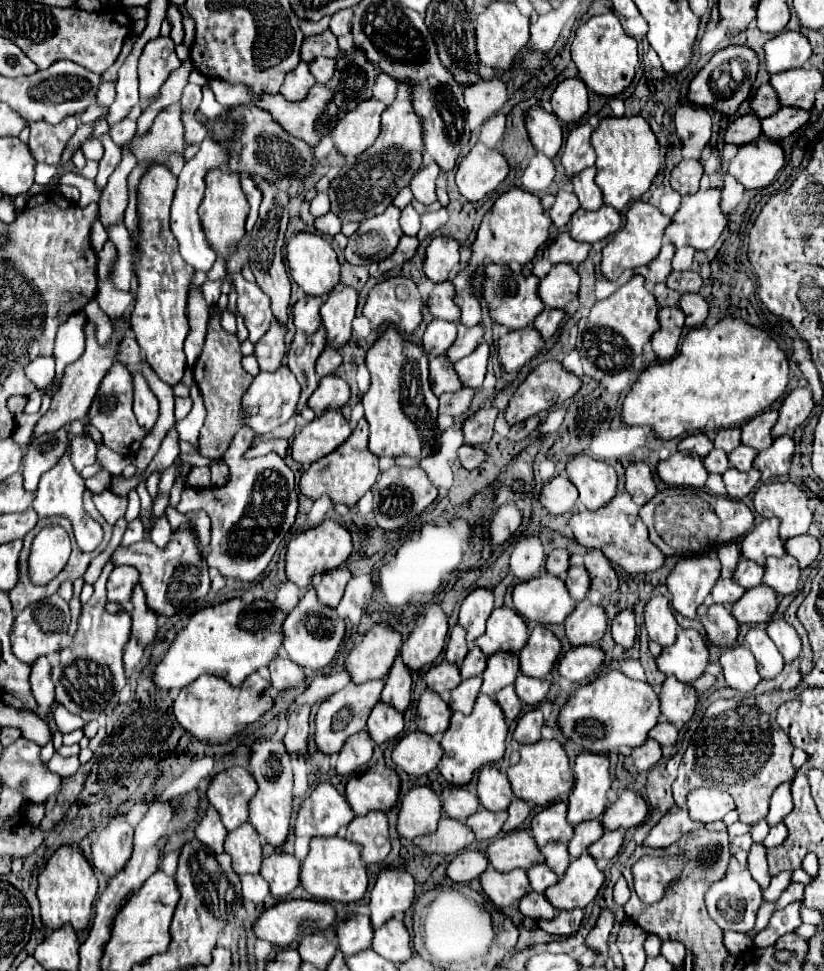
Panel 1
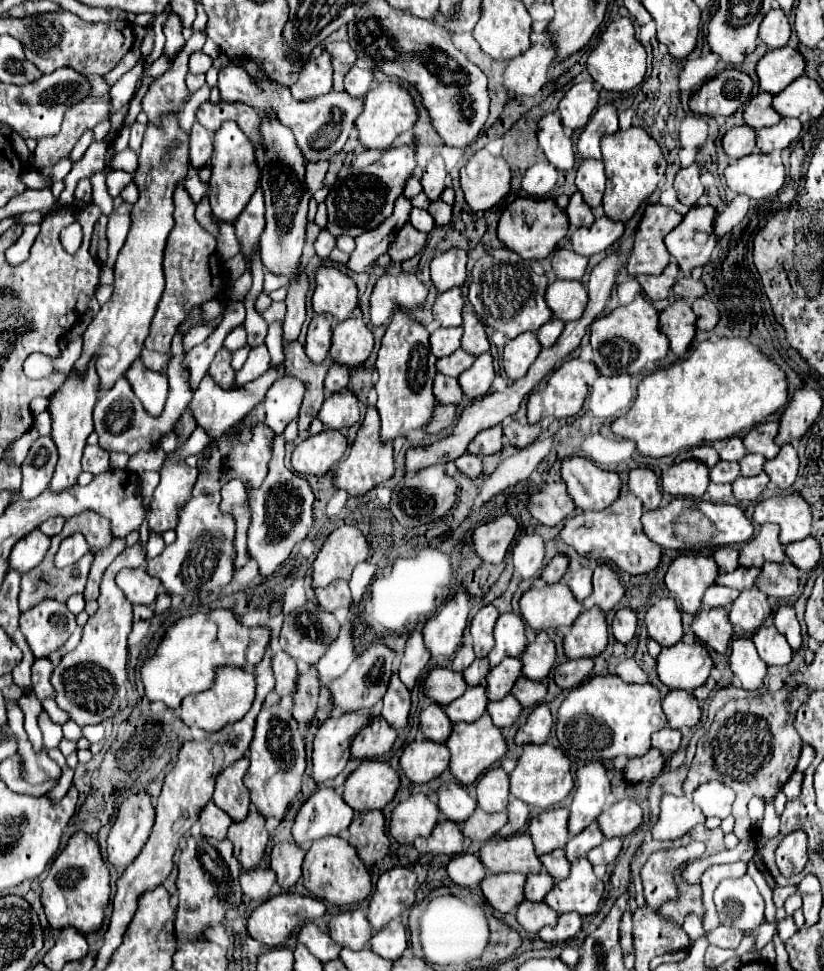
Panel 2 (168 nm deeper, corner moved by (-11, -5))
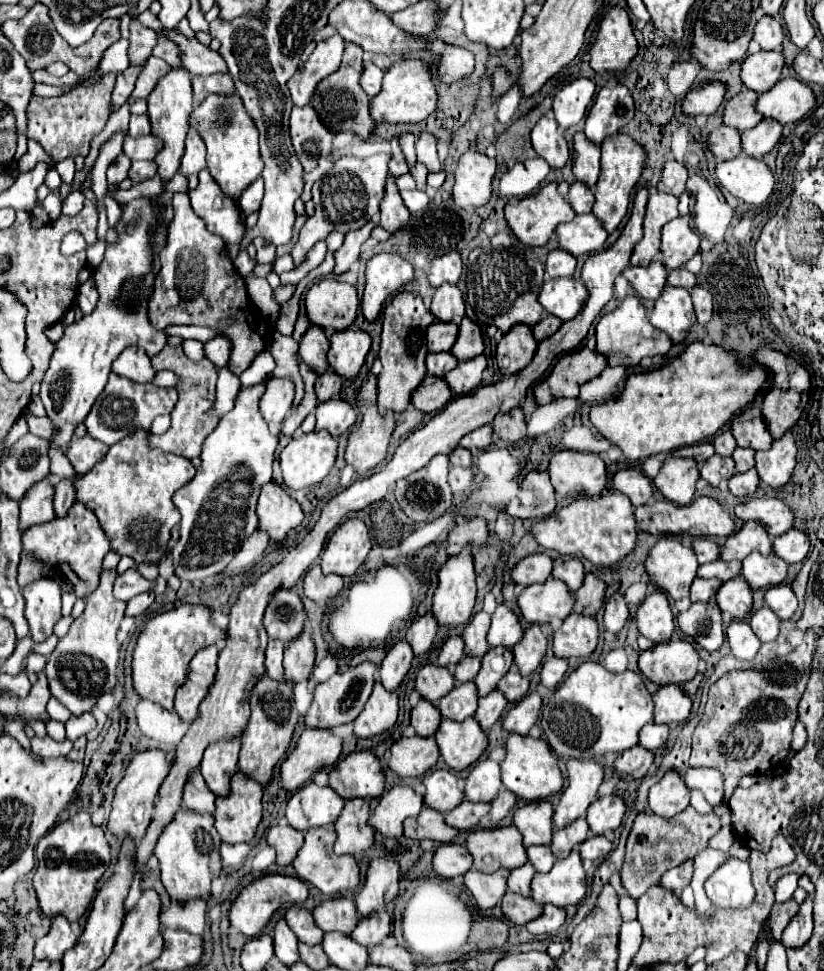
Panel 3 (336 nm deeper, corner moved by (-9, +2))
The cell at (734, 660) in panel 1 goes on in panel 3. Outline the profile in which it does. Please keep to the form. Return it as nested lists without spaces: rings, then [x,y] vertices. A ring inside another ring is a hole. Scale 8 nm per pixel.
[[[734,620],[728,626],[726,636],[728,636],[730,650],[736,658],[740,658],[740,660],[754,660],[756,658],[756,654],[760,650],[760,640],[756,638],[756,634],[752,632],[748,622]]]

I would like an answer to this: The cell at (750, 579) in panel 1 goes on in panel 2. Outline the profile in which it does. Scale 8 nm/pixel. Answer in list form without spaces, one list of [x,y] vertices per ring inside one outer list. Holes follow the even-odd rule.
[[[738,567],[734,573],[726,573],[726,575],[720,575],[718,577],[718,585],[724,585],[724,587],[732,587],[732,589],[738,589],[738,591],[744,591],[744,589],[752,589],[754,587],[754,581],[758,577],[760,569],[746,569],[746,567]]]

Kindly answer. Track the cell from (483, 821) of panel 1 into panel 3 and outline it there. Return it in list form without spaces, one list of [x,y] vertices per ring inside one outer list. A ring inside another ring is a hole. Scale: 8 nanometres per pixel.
[[[464,800],[456,810],[444,814],[444,818],[446,818],[446,822],[450,826],[470,832],[470,830],[474,830],[478,826],[480,818],[490,812],[490,808],[492,808],[490,804],[474,804],[474,802]]]

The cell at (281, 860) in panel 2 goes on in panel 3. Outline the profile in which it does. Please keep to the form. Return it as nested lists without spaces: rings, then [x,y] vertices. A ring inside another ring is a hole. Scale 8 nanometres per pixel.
[[[276,824],[268,832],[268,846],[276,850],[276,864],[288,866],[294,862],[296,852],[304,844],[304,832],[294,830],[288,824]]]

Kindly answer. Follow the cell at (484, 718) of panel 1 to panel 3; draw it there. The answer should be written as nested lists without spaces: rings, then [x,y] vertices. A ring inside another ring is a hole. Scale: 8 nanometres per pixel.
[[[476,718],[464,722],[444,720],[436,732],[436,742],[444,762],[452,770],[466,770],[480,760],[488,748],[488,734],[480,728]]]

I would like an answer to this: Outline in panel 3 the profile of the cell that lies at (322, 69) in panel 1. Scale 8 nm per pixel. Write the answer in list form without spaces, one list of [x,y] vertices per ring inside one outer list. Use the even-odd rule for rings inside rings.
[[[366,62],[366,64],[364,64],[364,72],[362,72],[362,76],[360,76],[360,86],[362,86],[364,92],[372,98],[374,94],[380,92],[382,78],[384,78],[384,72],[382,72],[376,64]]]

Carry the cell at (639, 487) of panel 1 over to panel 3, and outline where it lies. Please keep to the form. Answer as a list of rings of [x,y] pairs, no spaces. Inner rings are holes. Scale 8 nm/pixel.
[[[626,468],[614,474],[614,486],[624,492],[634,506],[646,504],[652,498],[652,480],[638,468]]]

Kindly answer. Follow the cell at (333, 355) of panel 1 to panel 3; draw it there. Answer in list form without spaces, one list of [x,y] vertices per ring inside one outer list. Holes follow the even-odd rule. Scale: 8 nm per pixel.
[[[326,370],[320,374],[318,382],[316,382],[316,394],[318,400],[330,400],[332,396],[340,396],[342,390],[342,376],[336,374],[334,370]]]

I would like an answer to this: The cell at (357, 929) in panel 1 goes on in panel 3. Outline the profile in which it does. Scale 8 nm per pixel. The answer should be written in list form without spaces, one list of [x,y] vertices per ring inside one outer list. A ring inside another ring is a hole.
[[[348,898],[326,900],[324,904],[314,908],[314,920],[324,932],[342,932],[346,936],[352,934],[356,924],[360,922],[360,914],[356,904]]]

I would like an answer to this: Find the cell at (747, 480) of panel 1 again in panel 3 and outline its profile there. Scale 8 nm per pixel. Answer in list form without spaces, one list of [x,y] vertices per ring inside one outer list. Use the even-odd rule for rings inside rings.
[[[752,468],[748,472],[742,472],[742,474],[734,474],[730,480],[728,480],[728,486],[730,486],[730,492],[738,498],[752,498],[756,494],[756,488],[758,488],[758,472]]]

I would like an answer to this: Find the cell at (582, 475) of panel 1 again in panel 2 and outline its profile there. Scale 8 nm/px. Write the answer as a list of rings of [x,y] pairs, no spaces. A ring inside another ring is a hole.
[[[584,457],[564,459],[560,475],[574,505],[584,511],[602,511],[620,493],[618,473],[604,471]]]

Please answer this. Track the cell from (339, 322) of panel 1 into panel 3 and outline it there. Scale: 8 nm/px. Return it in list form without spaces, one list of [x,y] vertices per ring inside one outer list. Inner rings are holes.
[[[350,326],[330,336],[328,364],[340,376],[352,378],[362,368],[368,350],[370,350],[370,334],[358,326]]]

